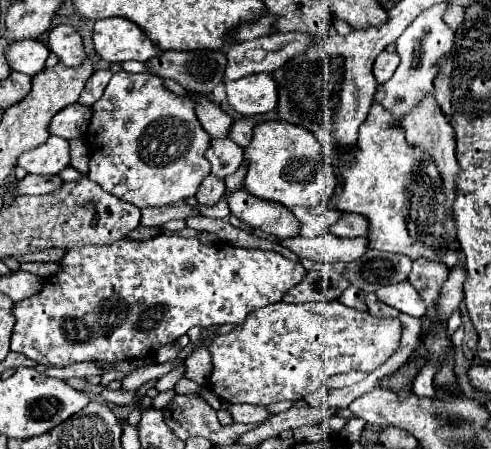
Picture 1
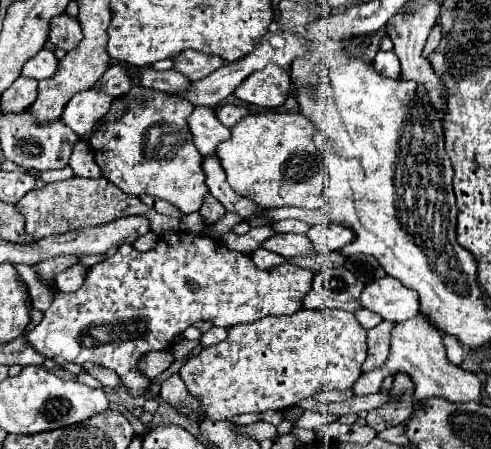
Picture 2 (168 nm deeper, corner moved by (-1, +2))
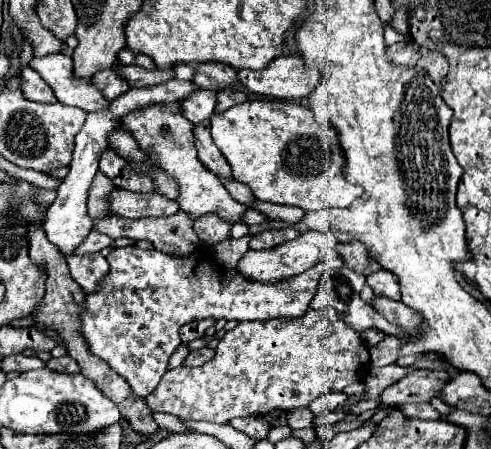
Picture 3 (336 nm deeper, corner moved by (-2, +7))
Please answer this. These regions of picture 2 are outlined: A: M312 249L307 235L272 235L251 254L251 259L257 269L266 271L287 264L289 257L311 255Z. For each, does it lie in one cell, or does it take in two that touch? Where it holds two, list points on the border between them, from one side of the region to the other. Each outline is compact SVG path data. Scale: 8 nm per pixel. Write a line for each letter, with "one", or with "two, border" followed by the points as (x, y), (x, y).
A: two, border (260, 247), (276, 252), (286, 258)

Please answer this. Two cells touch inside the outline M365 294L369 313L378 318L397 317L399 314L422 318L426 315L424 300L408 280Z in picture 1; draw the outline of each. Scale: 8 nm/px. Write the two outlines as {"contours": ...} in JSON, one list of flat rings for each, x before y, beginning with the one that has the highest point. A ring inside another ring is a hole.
{"contours":[[[408,280,381,287,375,293,380,302,385,303,386,306,395,307,397,311,401,311,401,314,420,318,426,315,424,300]],[[366,292,366,305,369,313,378,318,397,317,401,311,397,311,395,307,386,306,385,303,380,302,375,292]]]}

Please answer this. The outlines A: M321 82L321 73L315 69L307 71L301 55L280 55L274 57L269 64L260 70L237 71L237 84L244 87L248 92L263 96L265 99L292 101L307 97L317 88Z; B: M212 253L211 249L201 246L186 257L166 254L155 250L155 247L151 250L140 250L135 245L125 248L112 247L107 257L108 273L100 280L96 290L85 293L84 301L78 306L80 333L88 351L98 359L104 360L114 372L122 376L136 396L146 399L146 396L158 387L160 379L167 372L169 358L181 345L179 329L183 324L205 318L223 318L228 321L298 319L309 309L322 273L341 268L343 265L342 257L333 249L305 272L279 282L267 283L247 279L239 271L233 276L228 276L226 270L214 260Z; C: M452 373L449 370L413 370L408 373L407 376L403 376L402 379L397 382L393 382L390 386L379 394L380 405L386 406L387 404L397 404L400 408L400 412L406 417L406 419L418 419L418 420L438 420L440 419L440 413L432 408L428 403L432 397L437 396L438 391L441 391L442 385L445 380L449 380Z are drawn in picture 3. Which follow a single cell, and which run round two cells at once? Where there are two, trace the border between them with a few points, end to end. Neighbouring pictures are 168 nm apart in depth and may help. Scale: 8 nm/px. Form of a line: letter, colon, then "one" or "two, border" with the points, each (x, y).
A: one
B: one
C: two, border (427, 403), (405, 403), (399, 406)

